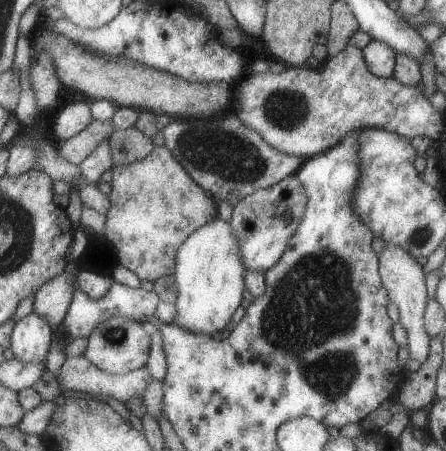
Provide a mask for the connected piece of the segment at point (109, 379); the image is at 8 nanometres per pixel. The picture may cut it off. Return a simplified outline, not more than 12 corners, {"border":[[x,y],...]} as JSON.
{"border":[[81,353],[66,357],[61,391],[123,404],[145,393],[146,366],[125,375],[95,369]]}

